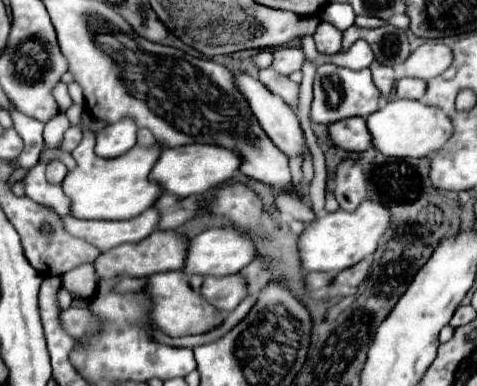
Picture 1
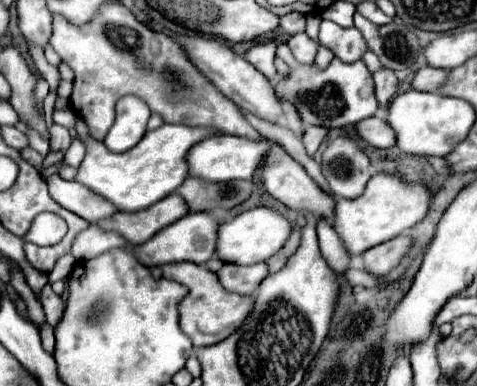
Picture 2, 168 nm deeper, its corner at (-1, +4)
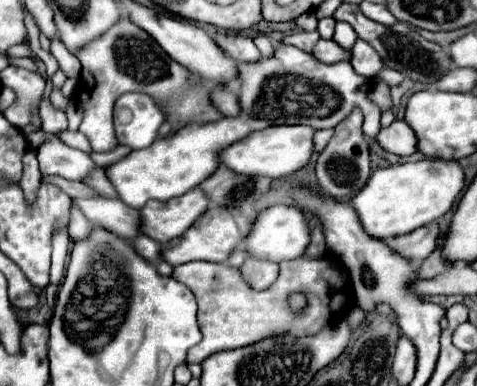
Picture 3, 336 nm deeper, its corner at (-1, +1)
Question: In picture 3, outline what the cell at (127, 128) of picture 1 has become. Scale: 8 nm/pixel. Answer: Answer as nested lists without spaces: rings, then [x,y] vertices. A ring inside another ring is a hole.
[[[125,93],[115,103],[115,131],[119,145],[127,145],[131,149],[145,149],[159,137],[159,127],[165,117],[155,99],[147,93]]]

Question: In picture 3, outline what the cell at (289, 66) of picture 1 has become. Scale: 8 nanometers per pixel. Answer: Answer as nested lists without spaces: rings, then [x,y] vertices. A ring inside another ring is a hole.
[[[319,39],[319,43],[315,45],[315,51],[313,55],[323,61],[323,63],[339,63],[339,61],[351,61],[351,51],[349,49],[343,49],[339,47],[333,39],[331,41],[325,41],[325,39]]]

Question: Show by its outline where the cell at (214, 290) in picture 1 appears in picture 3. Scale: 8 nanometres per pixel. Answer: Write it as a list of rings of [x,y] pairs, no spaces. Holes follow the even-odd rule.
[[[249,257],[241,267],[243,279],[253,289],[267,289],[279,277],[279,265],[271,261],[259,261],[257,257]]]

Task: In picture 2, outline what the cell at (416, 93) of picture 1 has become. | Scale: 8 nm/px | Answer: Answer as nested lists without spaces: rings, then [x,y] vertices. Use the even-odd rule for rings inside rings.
[[[425,66],[415,72],[415,76],[411,80],[411,88],[421,90],[421,92],[437,92],[439,86],[443,84],[445,76],[447,76],[447,70],[437,70],[437,68]]]

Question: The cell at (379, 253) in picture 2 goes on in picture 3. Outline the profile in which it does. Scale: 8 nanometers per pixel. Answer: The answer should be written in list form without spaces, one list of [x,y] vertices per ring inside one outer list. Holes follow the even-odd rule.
[[[431,223],[431,225],[415,229],[409,235],[389,239],[389,245],[397,253],[403,253],[403,257],[407,257],[411,261],[423,261],[437,249],[439,235],[441,235],[439,223]]]

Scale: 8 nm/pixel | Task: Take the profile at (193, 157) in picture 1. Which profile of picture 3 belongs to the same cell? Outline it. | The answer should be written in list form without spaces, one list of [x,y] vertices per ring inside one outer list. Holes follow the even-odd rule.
[[[275,125],[263,131],[253,131],[245,139],[227,147],[221,153],[221,163],[247,177],[287,177],[309,163],[313,155],[313,133],[315,129],[309,125]]]

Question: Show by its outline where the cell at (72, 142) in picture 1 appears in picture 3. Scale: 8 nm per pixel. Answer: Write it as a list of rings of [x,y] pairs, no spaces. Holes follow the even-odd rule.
[[[43,97],[43,101],[39,103],[39,115],[41,115],[41,121],[43,121],[43,131],[45,131],[45,133],[57,135],[57,133],[61,133],[61,131],[67,129],[65,111],[51,107],[51,101],[45,99],[45,97]]]

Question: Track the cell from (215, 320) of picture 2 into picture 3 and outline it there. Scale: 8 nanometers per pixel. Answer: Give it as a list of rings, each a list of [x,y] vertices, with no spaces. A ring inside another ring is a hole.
[[[333,255],[283,261],[279,279],[265,291],[255,291],[251,285],[245,285],[239,269],[229,267],[227,263],[193,261],[177,265],[173,277],[193,291],[199,305],[197,323],[203,333],[203,343],[189,349],[187,363],[201,363],[213,353],[239,349],[243,345],[263,341],[263,337],[305,337],[319,333],[319,329],[331,325],[353,303],[349,275],[341,261],[337,261]],[[291,293],[303,293],[307,297],[307,305],[297,313],[293,313],[289,307]]]

